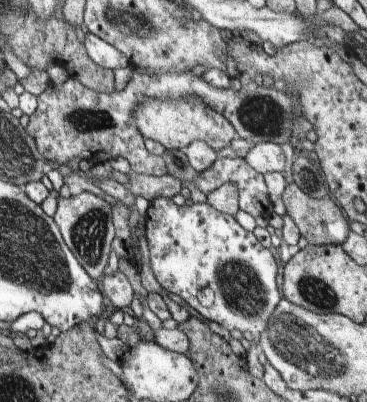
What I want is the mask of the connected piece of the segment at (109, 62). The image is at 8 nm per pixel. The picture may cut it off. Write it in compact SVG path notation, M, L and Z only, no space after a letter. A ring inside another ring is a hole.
M86 32L83 44L91 60L102 68L115 70L131 66L130 60L120 50L96 34Z

